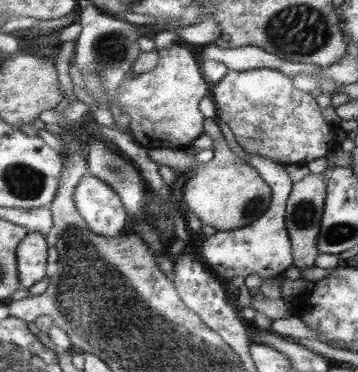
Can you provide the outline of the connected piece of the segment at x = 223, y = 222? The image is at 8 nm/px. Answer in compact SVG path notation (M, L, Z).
M213 118L206 119L203 135L208 135L215 141L215 157L209 163L198 164L198 160L184 150L174 151L170 148L151 149L149 156L156 163L166 163L166 157L180 157L178 161L188 165L184 169L195 173L185 185L183 201L189 211L195 213L203 224L210 225L217 231L232 231L254 223L271 206L273 200L271 185L252 165L244 163L236 156L228 146L228 141L224 139L220 125Z

